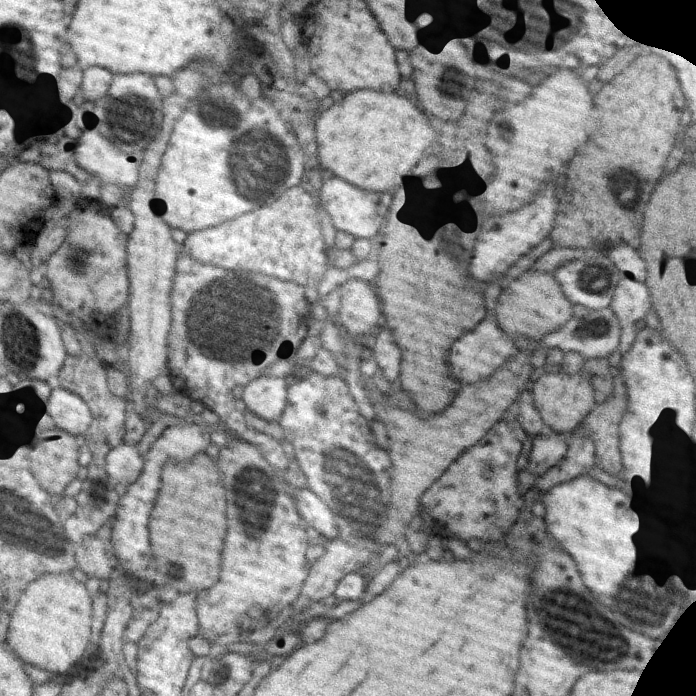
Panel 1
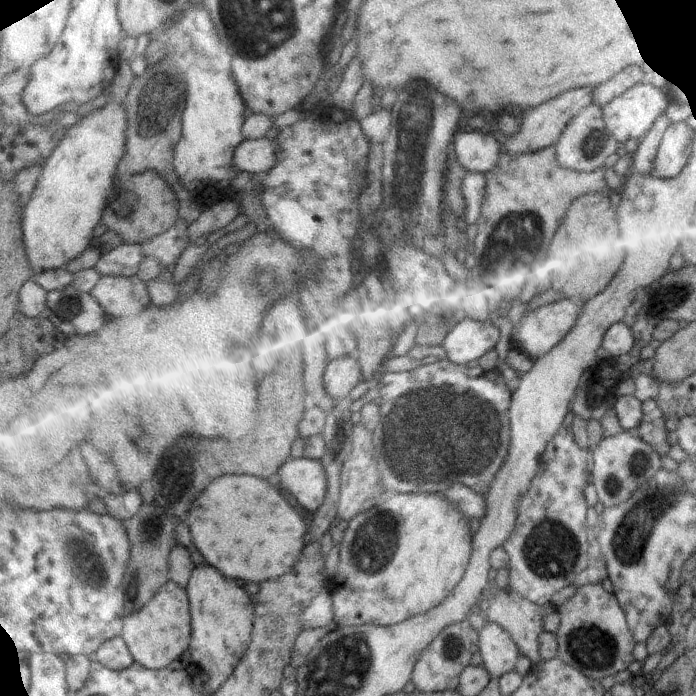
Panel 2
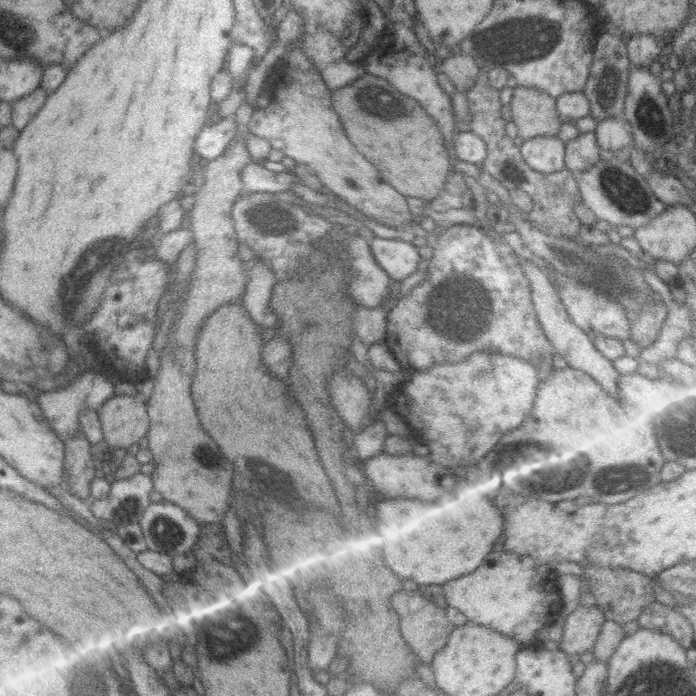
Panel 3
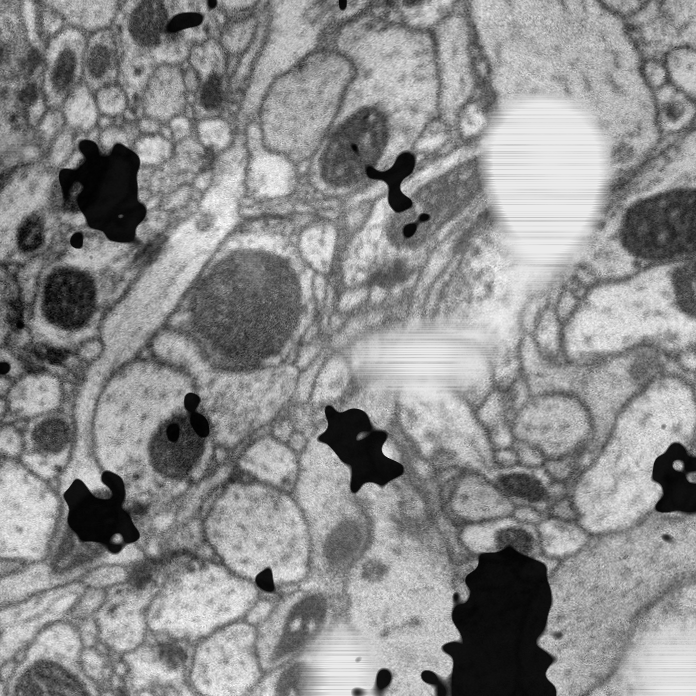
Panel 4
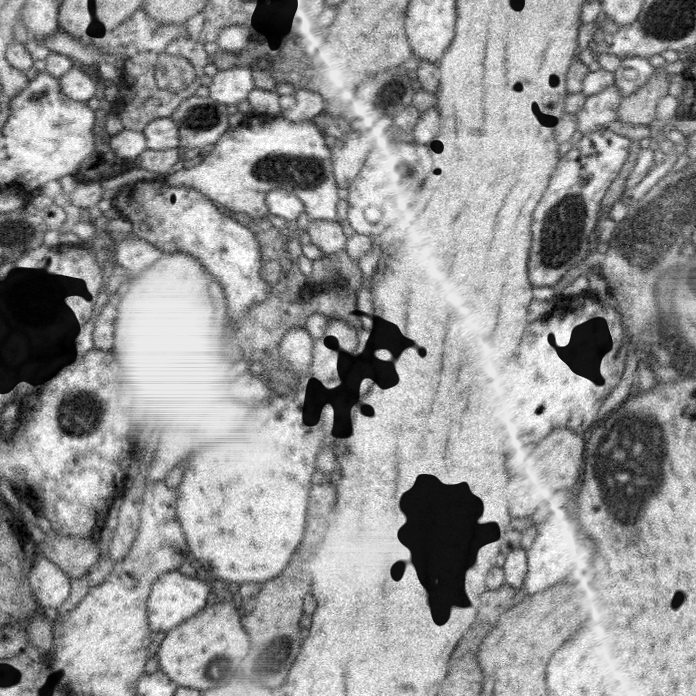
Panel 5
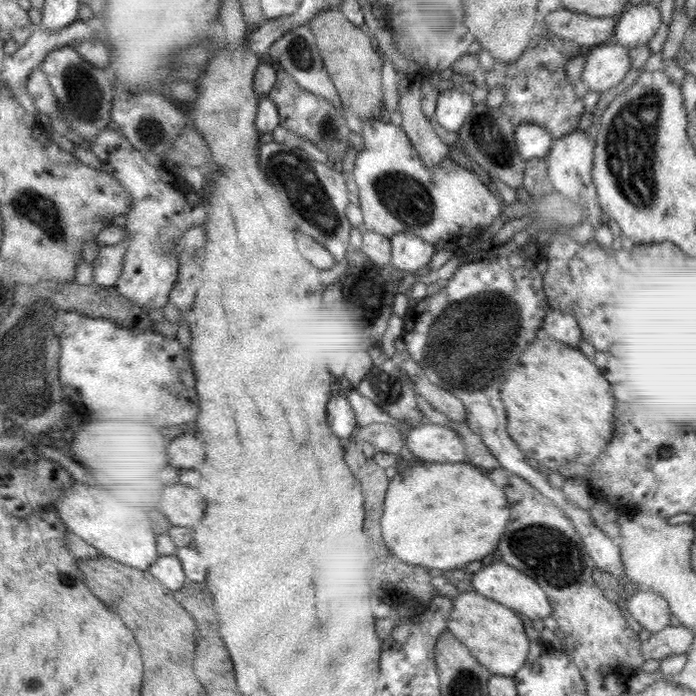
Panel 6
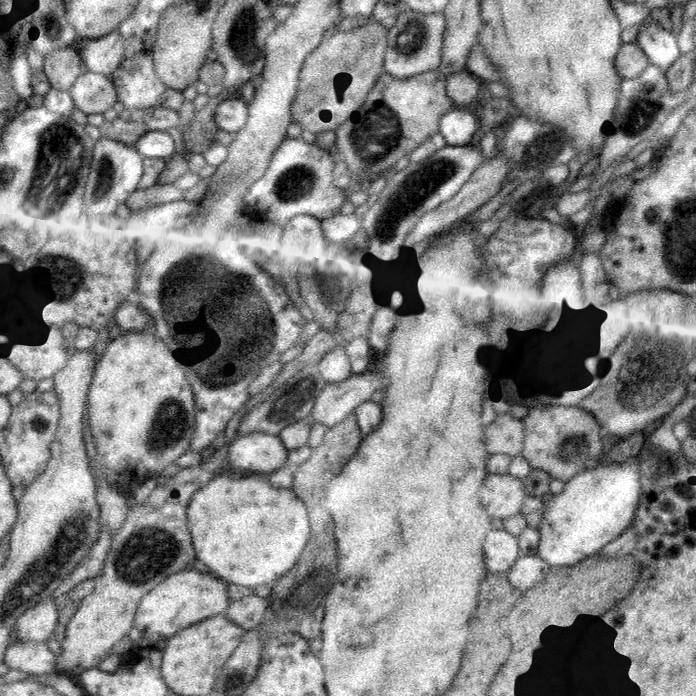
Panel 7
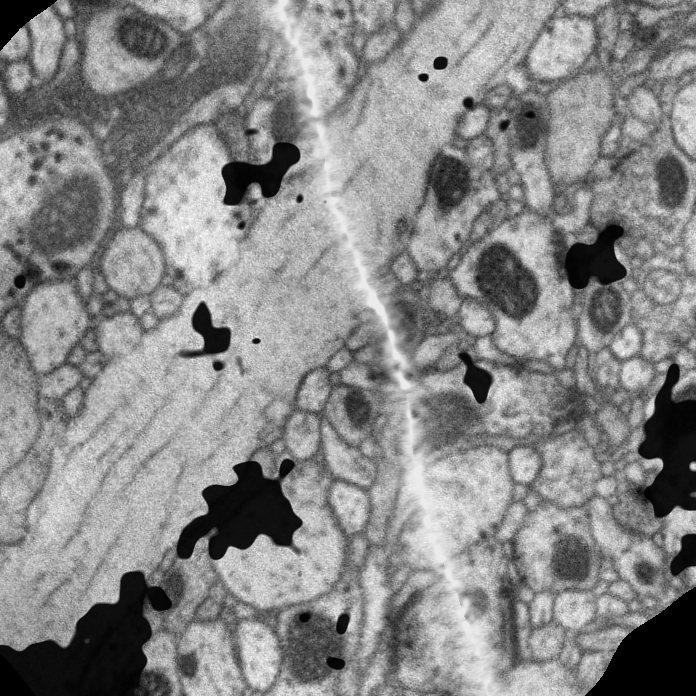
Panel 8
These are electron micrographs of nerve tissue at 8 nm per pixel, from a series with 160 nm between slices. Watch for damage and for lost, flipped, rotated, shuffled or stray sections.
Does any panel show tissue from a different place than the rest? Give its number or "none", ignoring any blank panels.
none

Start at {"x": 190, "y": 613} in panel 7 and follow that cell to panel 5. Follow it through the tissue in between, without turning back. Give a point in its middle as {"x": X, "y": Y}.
{"x": 171, "y": 600}

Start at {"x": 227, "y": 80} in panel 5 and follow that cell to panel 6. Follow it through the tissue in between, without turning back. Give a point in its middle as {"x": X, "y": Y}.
{"x": 451, "y": 110}

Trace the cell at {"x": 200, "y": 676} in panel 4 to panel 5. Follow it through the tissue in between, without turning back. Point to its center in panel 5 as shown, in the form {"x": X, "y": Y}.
{"x": 206, "y": 653}

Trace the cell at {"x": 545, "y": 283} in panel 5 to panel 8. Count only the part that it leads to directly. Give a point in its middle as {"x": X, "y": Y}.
{"x": 292, "y": 132}

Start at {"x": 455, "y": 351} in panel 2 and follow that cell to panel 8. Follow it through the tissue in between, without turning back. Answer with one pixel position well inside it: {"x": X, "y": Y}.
{"x": 476, "y": 321}

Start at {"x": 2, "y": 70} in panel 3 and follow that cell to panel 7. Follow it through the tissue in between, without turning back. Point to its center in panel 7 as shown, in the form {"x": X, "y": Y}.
{"x": 663, "y": 48}

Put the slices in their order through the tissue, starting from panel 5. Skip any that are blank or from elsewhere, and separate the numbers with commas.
5, 8, 6, 7, 2, 4, 1, 3

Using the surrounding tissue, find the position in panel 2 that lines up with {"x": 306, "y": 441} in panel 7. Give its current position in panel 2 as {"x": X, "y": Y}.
{"x": 298, "y": 437}

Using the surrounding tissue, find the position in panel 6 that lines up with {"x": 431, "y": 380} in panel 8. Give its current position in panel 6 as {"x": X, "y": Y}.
{"x": 434, "y": 319}

